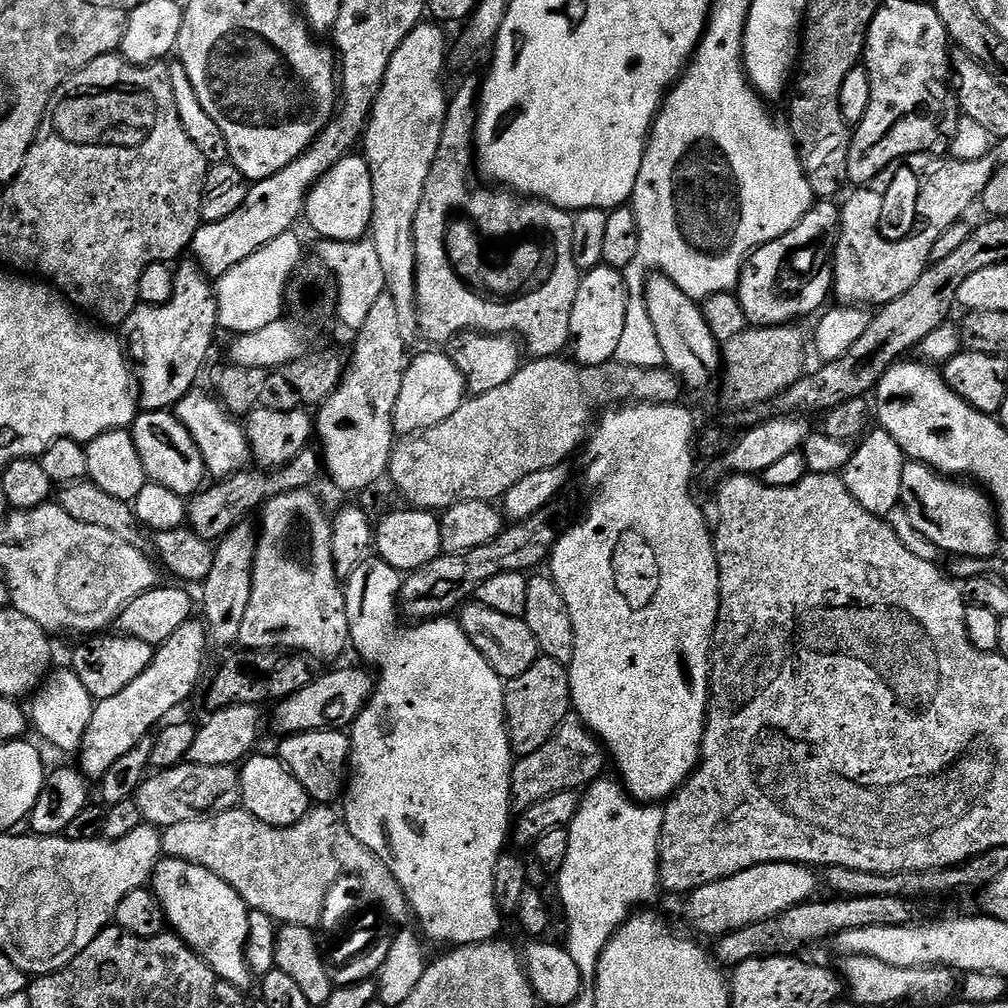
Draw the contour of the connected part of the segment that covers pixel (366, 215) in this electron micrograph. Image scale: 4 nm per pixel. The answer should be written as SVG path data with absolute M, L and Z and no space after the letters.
M349 154L332 166L308 192L303 215L321 239L333 242L363 239L371 229L373 216L373 176L363 155Z

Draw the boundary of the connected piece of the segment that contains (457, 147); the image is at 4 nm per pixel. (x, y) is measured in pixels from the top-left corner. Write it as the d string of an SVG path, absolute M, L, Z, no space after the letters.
M479 79L468 80L456 93L451 93L442 126L442 142L430 178L426 178L418 218L414 218L420 332L428 335L436 346L447 345L463 332L483 332L490 336L511 334L522 341L529 357L556 358L563 353L560 352L563 348L569 347L572 338L570 314L574 310L574 298L578 298L582 275L574 262L574 219L553 204L529 202L504 190L496 190L491 196L468 185L472 172L474 176L476 113L481 87Z

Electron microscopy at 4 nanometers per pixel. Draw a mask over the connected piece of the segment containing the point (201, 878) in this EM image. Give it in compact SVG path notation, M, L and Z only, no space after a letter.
M164 858L152 872L150 891L158 898L164 911L164 919L170 925L171 931L179 936L188 947L193 948L212 967L219 979L245 990L251 989L254 977L248 970L244 953L250 909L248 903L221 876L205 868L203 864L191 864L189 860L179 858Z

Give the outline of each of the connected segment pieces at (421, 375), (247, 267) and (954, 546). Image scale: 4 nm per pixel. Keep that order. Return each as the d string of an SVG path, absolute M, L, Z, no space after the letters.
M432 350L436 352L424 352L420 357L413 359L409 363L408 368L404 371L402 378L402 390L398 390L398 402L396 403L396 412L392 416L392 422L397 433L401 432L401 437L407 438L415 436L418 432L425 432L428 428L438 426L442 422L446 422L446 418L450 418L450 414L454 414L454 410L458 410L466 399L466 389L464 387L464 379L458 370L458 366L454 366L451 355L442 353L440 350Z
M295 231L283 232L281 236L274 238L274 242L262 246L262 250L250 254L250 258L246 258L238 266L234 266L234 270L215 281L218 306L216 318L223 331L225 328L231 334L257 332L285 315L284 291L305 255L296 235Z
M908 462L902 470L900 499L910 522L914 524L914 530L938 546L941 553L948 555L949 552L952 558L983 561L987 561L988 556L997 555L996 543L1002 539L998 517L993 501L979 487L949 478L926 464Z

